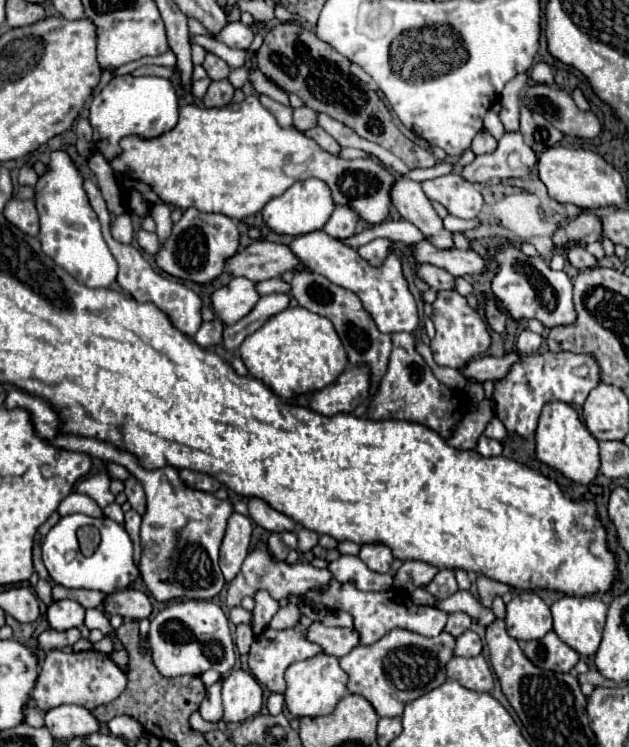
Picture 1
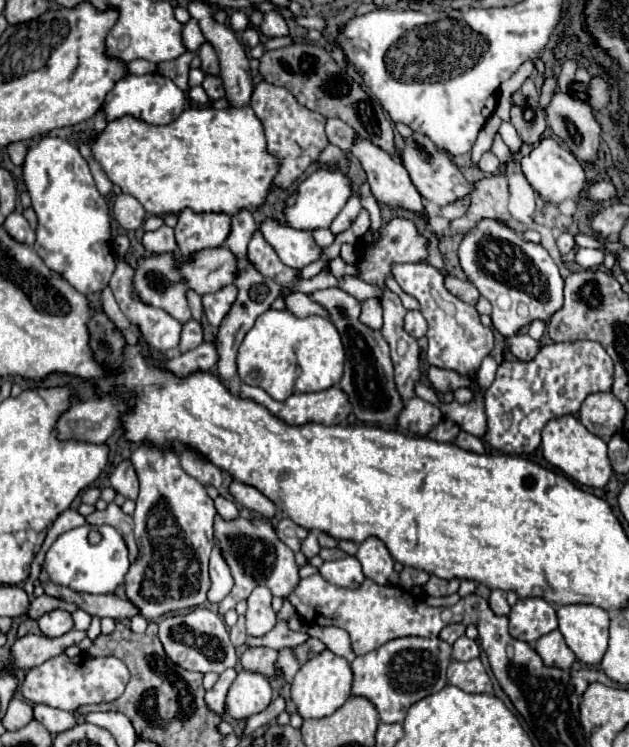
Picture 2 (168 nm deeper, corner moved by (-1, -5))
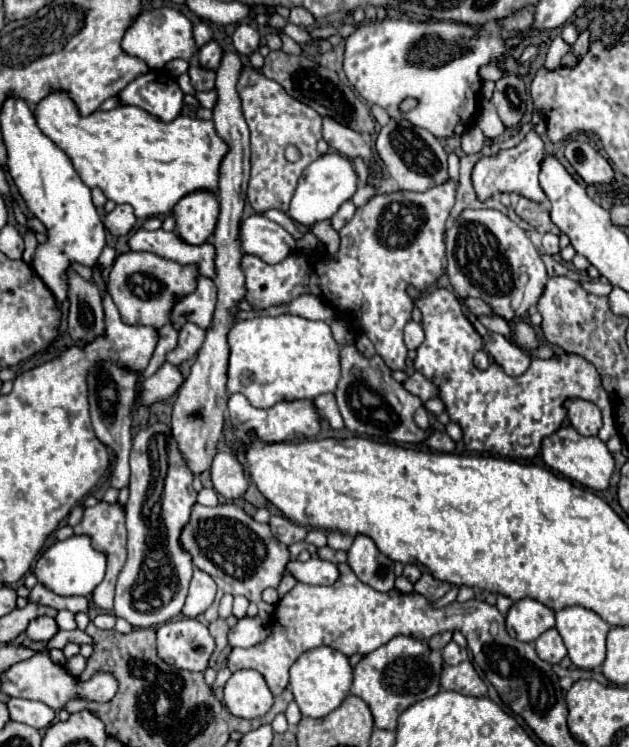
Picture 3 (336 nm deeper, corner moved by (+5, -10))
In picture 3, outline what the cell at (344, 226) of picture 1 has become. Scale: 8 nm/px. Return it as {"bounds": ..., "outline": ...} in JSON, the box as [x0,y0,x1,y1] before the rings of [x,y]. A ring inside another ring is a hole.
{"bounds":[332,200,356,230],"outline":[[[352,200],[344,202],[344,204],[338,208],[338,212],[332,216],[332,228],[334,228],[334,230],[340,230],[348,220],[352,220],[354,212],[356,212],[356,208],[354,208]]]}

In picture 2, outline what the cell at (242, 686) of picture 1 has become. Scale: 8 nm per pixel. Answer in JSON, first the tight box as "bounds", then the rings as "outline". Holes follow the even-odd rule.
{"bounds":[226,671,272,719],"outline":[[[240,671],[234,679],[228,699],[226,699],[226,713],[234,719],[246,719],[254,713],[264,711],[272,701],[272,687],[268,679],[260,673]]]}

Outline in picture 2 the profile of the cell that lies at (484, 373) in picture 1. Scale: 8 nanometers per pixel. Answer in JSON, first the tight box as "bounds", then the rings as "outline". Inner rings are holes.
{"bounds":[428,367,472,393],"outline":[[[430,367],[428,369],[428,379],[430,379],[432,387],[438,393],[448,393],[448,391],[456,391],[460,387],[470,387],[472,385],[472,381],[468,377],[460,377],[454,371],[438,369],[438,367]]]}

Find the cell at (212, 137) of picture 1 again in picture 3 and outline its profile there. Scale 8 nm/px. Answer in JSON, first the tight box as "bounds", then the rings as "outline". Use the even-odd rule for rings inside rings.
{"bounds":[36,92,228,218],"outline":[[[66,92],[48,94],[36,106],[36,120],[40,130],[68,154],[86,186],[98,186],[106,194],[106,198],[114,200],[116,204],[132,204],[136,218],[170,214],[180,198],[196,190],[218,192],[220,164],[228,154],[228,144],[218,136],[212,120],[178,116],[176,120],[166,124],[156,120],[154,116],[148,116],[148,112],[132,106],[118,106],[108,112],[96,110],[92,116],[80,116]]]}

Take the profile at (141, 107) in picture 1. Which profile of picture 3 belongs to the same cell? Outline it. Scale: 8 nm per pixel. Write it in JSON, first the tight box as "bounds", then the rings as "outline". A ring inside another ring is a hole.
{"bounds":[118,70,184,122],"outline":[[[154,70],[132,80],[118,94],[120,104],[142,108],[162,122],[172,122],[180,114],[182,98],[184,92],[178,88],[176,80]]]}

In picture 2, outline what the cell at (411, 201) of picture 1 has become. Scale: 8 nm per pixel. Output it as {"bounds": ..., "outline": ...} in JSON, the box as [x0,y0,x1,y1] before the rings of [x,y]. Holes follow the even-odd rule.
{"bounds":[350,137,422,211],"outline":[[[354,137],[352,141],[352,147],[350,147],[350,153],[360,159],[364,171],[366,171],[366,177],[368,177],[368,183],[372,187],[372,193],[374,197],[384,203],[384,205],[394,205],[394,207],[404,207],[404,209],[410,209],[410,211],[422,211],[422,199],[420,199],[420,193],[416,191],[416,187],[412,185],[410,177],[408,177],[408,171],[404,169],[402,163],[396,163],[386,151],[382,151],[378,145],[370,143],[368,139],[362,139],[362,137]]]}

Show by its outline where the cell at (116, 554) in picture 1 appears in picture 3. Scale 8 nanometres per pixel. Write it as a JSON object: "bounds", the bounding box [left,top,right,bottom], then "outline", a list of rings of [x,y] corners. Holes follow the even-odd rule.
{"bounds":[36,536,106,596],"outline":[[[70,536],[66,540],[54,542],[36,562],[36,578],[40,584],[44,584],[48,590],[60,594],[60,596],[90,596],[94,588],[104,580],[106,576],[106,554],[94,550],[90,546],[88,536]]]}

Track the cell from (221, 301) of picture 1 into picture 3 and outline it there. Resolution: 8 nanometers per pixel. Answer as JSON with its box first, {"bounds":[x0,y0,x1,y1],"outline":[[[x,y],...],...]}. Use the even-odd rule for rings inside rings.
{"bounds":[172,276,216,328],"outline":[[[200,276],[198,288],[176,302],[172,308],[172,326],[180,328],[184,322],[194,322],[200,328],[208,328],[216,306],[216,284],[210,278]]]}

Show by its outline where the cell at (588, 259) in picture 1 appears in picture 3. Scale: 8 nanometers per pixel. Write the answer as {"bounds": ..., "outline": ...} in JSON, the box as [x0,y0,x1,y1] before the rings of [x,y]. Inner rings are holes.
{"bounds":[542,234,560,256],"outline":[[[544,234],[544,238],[542,238],[542,248],[544,248],[544,252],[550,254],[550,256],[558,254],[558,252],[560,252],[558,236],[556,236],[556,234]]]}

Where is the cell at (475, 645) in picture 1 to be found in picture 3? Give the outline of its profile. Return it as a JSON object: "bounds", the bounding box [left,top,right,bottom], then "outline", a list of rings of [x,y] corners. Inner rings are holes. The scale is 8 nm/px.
{"bounds":[442,642,468,664],"outline":[[[450,642],[450,644],[442,650],[442,658],[444,658],[446,664],[460,664],[460,662],[464,662],[464,660],[468,658],[468,654],[466,654],[466,650],[460,648],[456,642]]]}

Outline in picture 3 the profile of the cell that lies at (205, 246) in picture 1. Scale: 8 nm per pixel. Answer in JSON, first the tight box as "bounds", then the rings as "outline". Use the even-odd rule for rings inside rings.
{"bounds":[172,192,218,246],"outline":[[[192,192],[184,196],[172,210],[176,218],[176,234],[192,246],[208,242],[218,220],[218,196],[212,192]]]}

